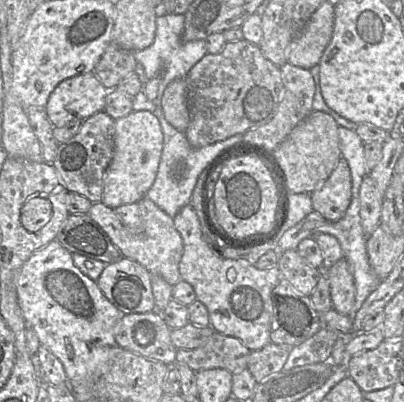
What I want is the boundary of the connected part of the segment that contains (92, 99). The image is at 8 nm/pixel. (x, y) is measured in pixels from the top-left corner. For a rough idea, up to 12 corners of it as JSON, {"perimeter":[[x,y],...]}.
{"perimeter":[[93,72],[58,84],[45,112],[54,127],[104,110],[108,91]]}

